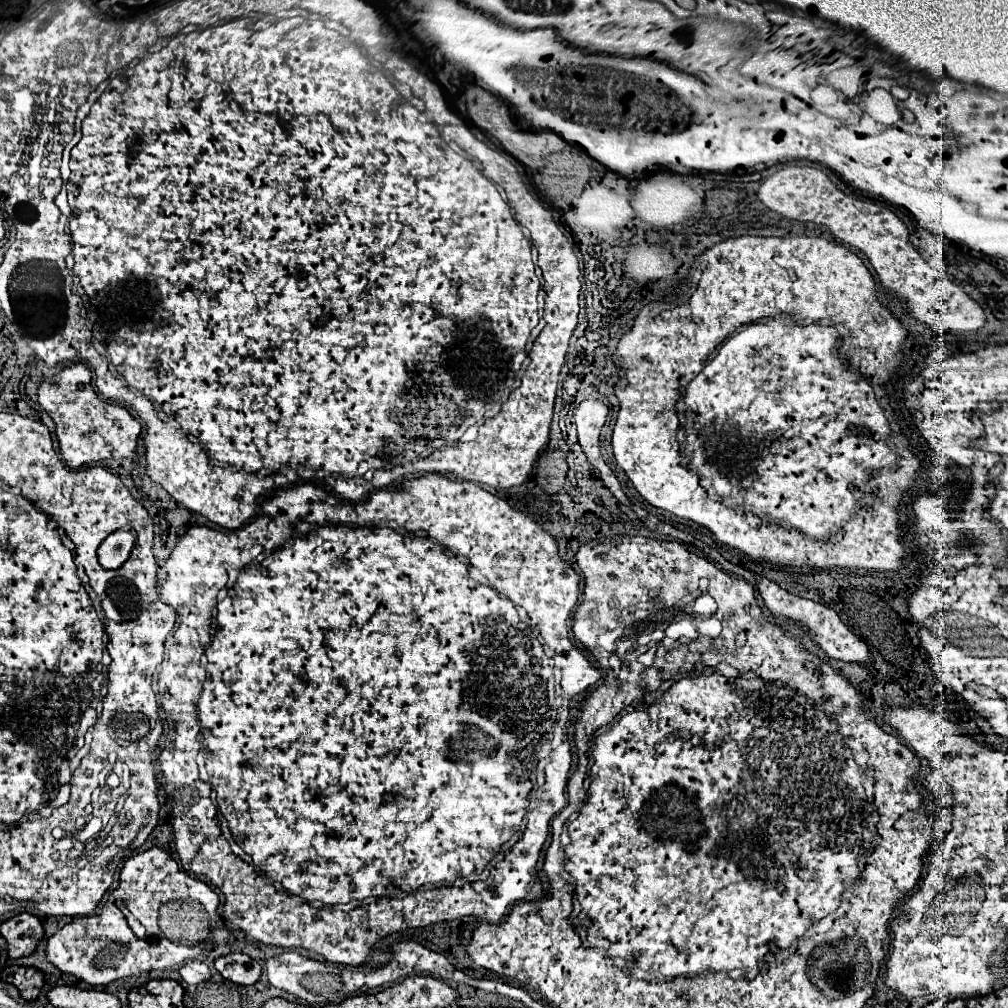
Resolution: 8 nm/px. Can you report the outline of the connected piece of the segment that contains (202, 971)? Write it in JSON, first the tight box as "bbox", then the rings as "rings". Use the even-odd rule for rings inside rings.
{"bbox":[178,962,210,984],"rings":[[[188,962],[188,964],[180,966],[178,974],[186,984],[200,984],[200,982],[210,978],[210,970],[202,962]]]}

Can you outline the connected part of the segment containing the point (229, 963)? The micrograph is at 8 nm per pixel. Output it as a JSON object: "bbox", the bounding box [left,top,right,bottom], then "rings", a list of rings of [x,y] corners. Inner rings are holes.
{"bbox":[214,954,262,986],"rings":[[[226,954],[214,960],[214,968],[220,972],[220,976],[224,980],[230,980],[234,984],[242,984],[242,986],[250,986],[256,984],[262,968],[256,960],[252,960],[246,954]]]}

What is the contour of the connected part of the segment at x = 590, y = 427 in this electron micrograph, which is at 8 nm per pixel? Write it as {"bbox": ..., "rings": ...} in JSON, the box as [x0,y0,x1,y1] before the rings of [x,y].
{"bbox":[576,400,632,504],"rings":[[[584,400],[578,408],[576,408],[576,426],[578,426],[578,442],[588,458],[588,462],[600,472],[606,488],[624,504],[632,502],[626,498],[626,494],[620,488],[620,482],[616,480],[614,472],[606,466],[602,454],[600,454],[600,430],[606,422],[608,416],[608,406],[600,400]]]}

